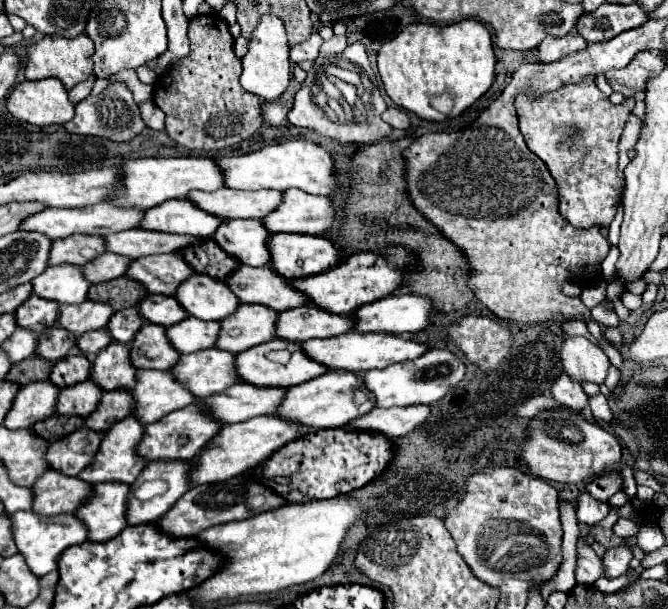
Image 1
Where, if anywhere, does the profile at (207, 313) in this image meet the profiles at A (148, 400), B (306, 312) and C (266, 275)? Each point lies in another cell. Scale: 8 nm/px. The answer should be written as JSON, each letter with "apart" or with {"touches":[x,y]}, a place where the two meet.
{"A":"apart","B":"apart","C":{"touches":[233,292]}}

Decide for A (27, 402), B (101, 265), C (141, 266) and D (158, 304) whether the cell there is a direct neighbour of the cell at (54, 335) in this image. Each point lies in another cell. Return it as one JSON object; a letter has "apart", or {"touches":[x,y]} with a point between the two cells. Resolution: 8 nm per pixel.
{"A":"apart","B":"apart","C":"apart","D":"apart"}

